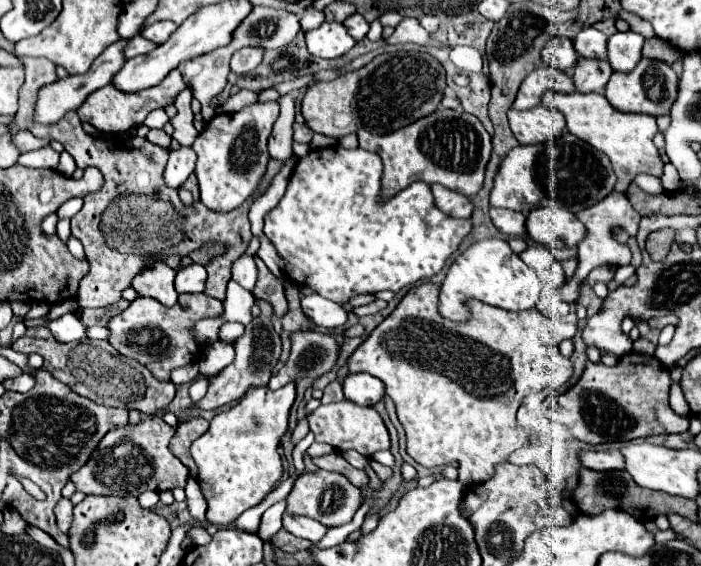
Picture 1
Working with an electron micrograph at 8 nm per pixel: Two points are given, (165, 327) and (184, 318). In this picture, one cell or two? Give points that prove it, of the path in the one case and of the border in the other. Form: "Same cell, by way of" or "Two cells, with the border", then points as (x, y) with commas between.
Same cell, by way of (174, 324)

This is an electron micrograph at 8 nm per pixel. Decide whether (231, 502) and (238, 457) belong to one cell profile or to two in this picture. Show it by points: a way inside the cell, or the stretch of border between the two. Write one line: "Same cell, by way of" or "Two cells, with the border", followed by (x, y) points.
Same cell, by way of (239, 480)

